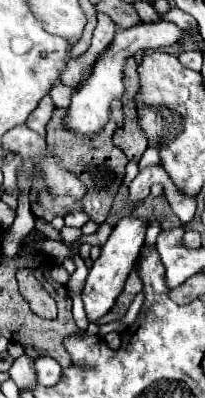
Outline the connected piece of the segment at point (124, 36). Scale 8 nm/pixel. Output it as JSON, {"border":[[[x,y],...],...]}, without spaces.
{"border":[[[160,20],[156,24],[138,24],[138,26],[132,26],[128,30],[118,30],[116,38],[108,46],[108,50],[98,58],[90,78],[74,90],[70,106],[68,106],[64,122],[62,122],[64,128],[74,132],[74,134],[80,134],[80,136],[98,136],[110,120],[112,100],[124,96],[124,64],[126,64],[126,60],[130,56],[136,56],[136,52],[154,50],[160,46],[170,46],[170,44],[178,42],[178,38],[182,34],[184,34],[184,30],[180,30],[176,24],[164,22],[164,20]]]}

